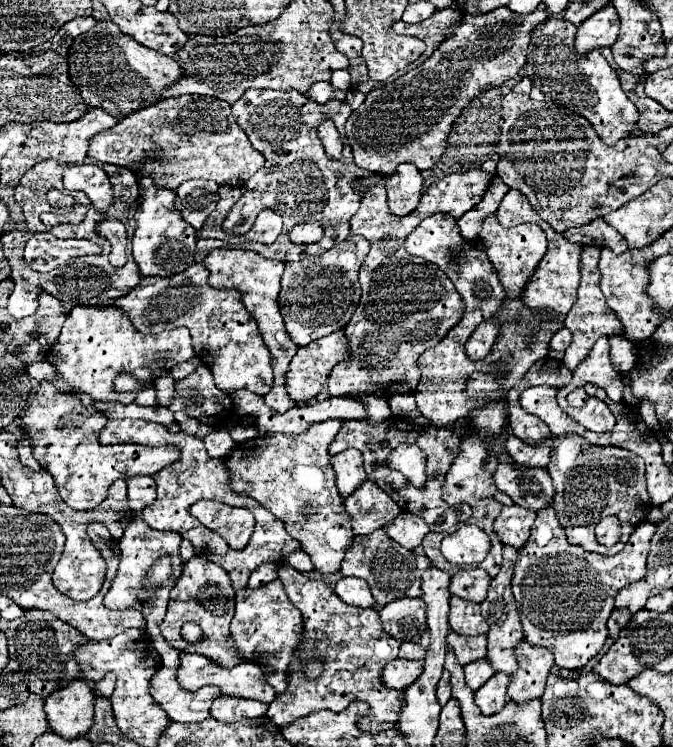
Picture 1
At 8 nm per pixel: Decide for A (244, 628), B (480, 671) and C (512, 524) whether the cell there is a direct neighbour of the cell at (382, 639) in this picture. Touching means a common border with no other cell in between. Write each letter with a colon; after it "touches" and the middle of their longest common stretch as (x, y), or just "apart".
A: touches (301, 619)
B: apart
C: apart

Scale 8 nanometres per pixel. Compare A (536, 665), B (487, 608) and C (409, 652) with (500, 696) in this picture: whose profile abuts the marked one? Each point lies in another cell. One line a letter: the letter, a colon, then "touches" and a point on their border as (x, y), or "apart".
A: touches (507, 688)
B: touches (503, 672)
C: apart

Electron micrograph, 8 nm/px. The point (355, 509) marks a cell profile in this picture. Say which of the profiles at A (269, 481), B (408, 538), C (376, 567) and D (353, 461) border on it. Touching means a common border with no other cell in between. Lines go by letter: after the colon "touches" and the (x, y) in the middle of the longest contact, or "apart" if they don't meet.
A: touches (349, 517)
B: touches (392, 520)
C: touches (370, 533)
D: touches (356, 489)

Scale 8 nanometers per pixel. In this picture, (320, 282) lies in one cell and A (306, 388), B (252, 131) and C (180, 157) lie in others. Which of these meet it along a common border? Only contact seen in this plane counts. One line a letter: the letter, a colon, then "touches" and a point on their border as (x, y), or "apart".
A: touches (320, 337)
B: touches (325, 250)
C: apart

